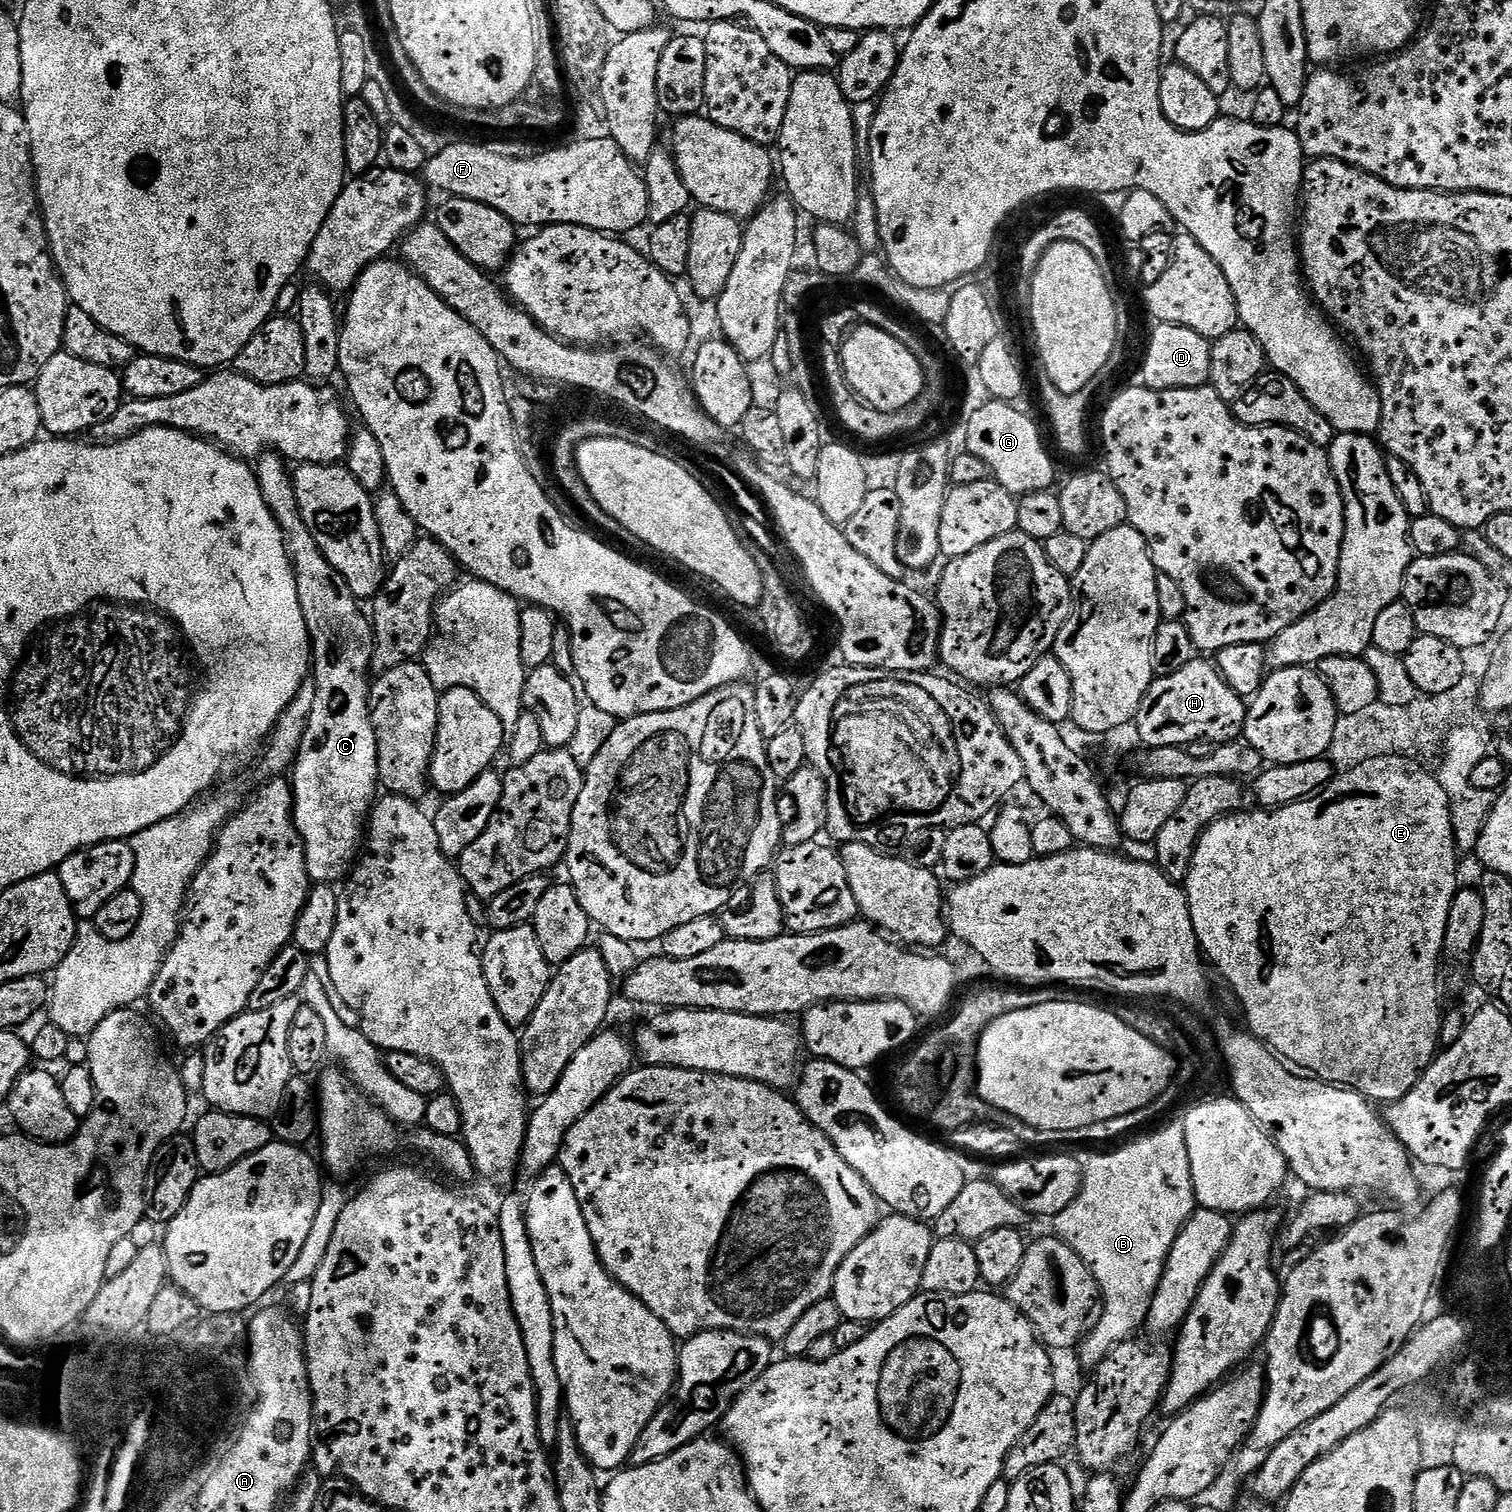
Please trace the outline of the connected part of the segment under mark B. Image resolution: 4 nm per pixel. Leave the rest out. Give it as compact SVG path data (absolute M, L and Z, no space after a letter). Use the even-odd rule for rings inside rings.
M1183 1123L1168 1124L1161 1132L1152 1132L1109 1156L1096 1156L1084 1164L1084 1184L1080 1187L1078 1198L1074 1198L1074 1202L1070 1202L1070 1206L1054 1218L1055 1235L1069 1244L1082 1262L1086 1262L1100 1287L1100 1299L1104 1301L1100 1321L1078 1345L1082 1367L1094 1370L1119 1344L1133 1339L1139 1333L1136 1331L1145 1327L1152 1299L1156 1297L1164 1273L1166 1258L1185 1222L1197 1207Z

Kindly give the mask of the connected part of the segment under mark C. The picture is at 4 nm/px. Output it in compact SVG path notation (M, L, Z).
M268 449L261 452L254 460L254 471L256 473L256 481L259 484L259 490L262 491L263 501L266 502L268 509L275 516L275 520L279 524L279 528L283 532L284 541L287 544L287 552L292 560L292 568L295 570L295 581L298 582L298 602L302 606L302 618L306 618L306 630L308 637L312 639L312 659L314 661L310 672L316 682L316 693L312 696L312 709L308 715L308 725L306 726L306 734L300 743L300 750L296 754L296 762L290 769L290 783L292 785L292 817L296 823L298 834L304 843L304 853L306 854L306 870L308 871L309 881L317 884L335 885L336 880L343 881L349 875L350 869L353 867L354 861L358 856L358 849L362 844L362 837L366 832L366 821L372 811L372 805L377 799L378 785L380 784L380 771L378 770L378 742L376 741L376 728L372 724L372 705L370 703L370 673L372 672L372 651L374 650L374 638L372 637L372 621L362 609L361 601L357 600L354 593L350 590L350 586L346 584L346 580L329 562L320 550L318 544L314 540L314 536L310 533L310 528L306 526L305 520L301 516L301 510L298 506L297 494L293 488L293 475L291 474L289 465L284 457Z

